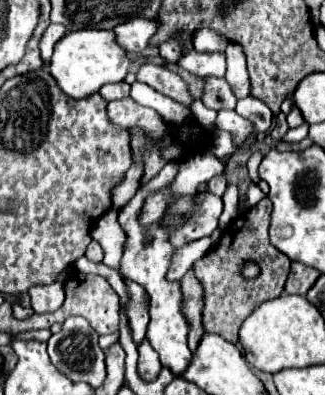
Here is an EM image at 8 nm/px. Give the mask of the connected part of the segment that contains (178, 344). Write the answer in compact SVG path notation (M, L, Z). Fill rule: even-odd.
M171 162L165 165L165 168L159 172L157 178L151 178L137 194L135 198L131 198L131 202L127 206L123 206L119 210L119 224L125 230L127 238L123 244L123 256L121 256L121 274L125 278L135 280L137 284L141 284L149 298L151 298L151 306L149 306L149 330L147 330L147 340L151 342L151 346L157 350L163 366L167 366L169 370L173 370L173 374L183 372L187 368L187 362L191 360L191 350L187 348L187 320L181 314L181 296L179 296L179 282L167 282L165 274L169 268L169 258L173 254L173 246L167 242L167 226L163 222L153 224L147 232L153 236L151 244L145 244L143 240L143 228L137 224L137 214L141 210L141 204L145 200L147 194L167 186L171 182L171 178L177 175L179 164Z

